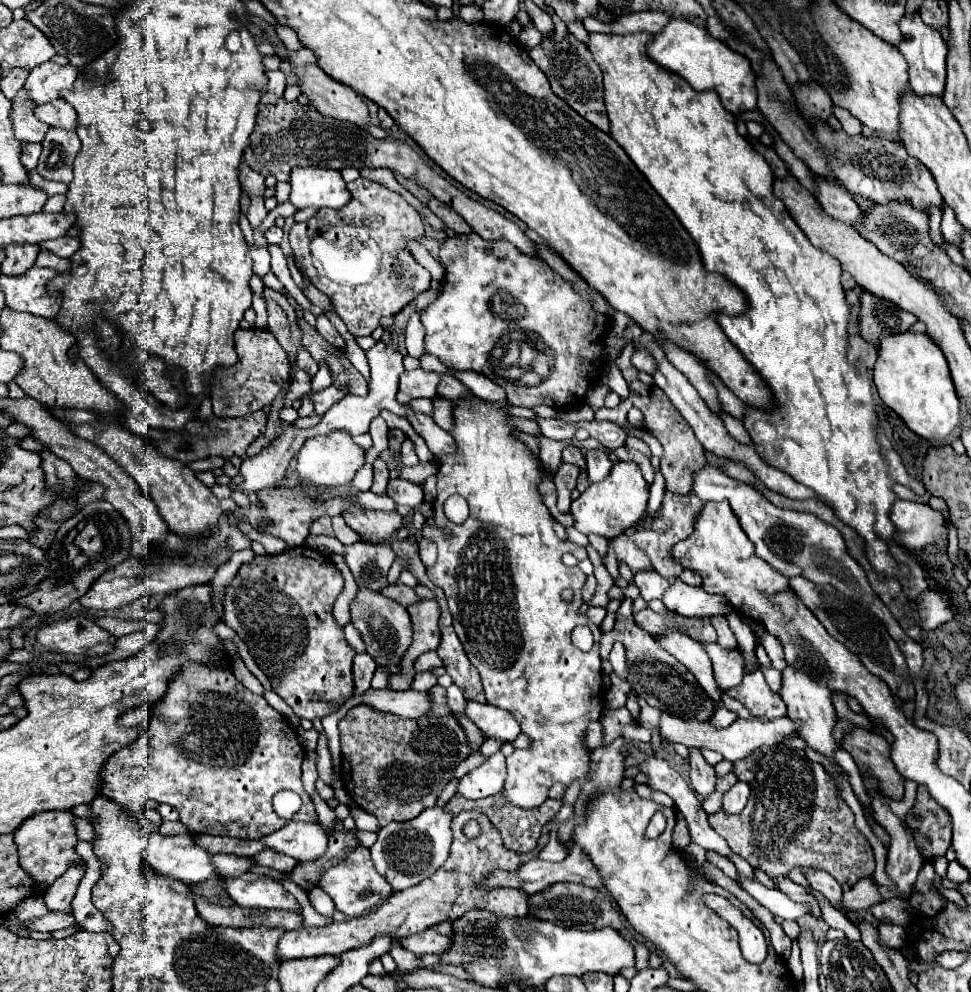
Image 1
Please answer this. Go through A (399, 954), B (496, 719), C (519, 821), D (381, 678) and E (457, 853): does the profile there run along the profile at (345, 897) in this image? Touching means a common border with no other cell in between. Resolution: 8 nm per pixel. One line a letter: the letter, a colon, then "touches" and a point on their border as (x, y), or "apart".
A: apart
B: apart
C: apart
D: apart
E: touches (373, 908)

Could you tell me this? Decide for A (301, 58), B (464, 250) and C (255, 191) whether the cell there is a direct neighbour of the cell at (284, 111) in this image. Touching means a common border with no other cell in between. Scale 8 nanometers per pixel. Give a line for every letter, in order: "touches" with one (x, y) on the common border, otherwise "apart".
A: apart
B: touches (506, 241)
C: touches (253, 169)

